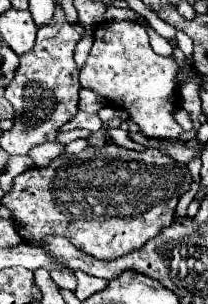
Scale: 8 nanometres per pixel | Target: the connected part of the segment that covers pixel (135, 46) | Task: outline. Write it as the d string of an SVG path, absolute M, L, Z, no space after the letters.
M107 21L107 23L101 23L93 33L93 47L91 47L91 53L85 61L85 65L81 67L79 83L81 83L81 87L91 89L97 95L101 95L103 99L107 99L113 107L127 111L131 121L139 127L141 135L151 137L151 139L177 139L179 135L183 135L181 125L173 117L175 103L177 103L175 89L179 83L177 75L179 75L177 61L173 57L157 55L151 49L149 35L143 25L139 25L135 21Z

